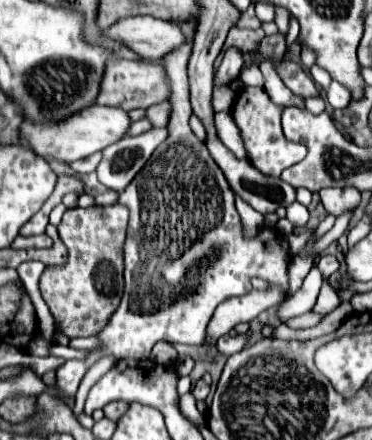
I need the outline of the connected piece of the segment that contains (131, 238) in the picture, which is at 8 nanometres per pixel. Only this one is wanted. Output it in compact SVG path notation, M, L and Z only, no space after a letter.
M173 19L171 23L179 25L179 29L185 35L185 43L173 49L169 55L163 55L161 63L167 73L167 81L171 87L169 103L169 139L165 139L151 159L145 163L145 167L139 171L139 175L131 181L127 191L121 193L119 203L127 205L131 211L129 217L129 229L125 239L125 293L121 299L119 309L109 319L107 327L99 333L99 339L103 341L103 349L91 351L91 357L87 361L67 361L63 367L57 369L57 389L61 389L65 395L73 397L77 393L79 381L87 373L87 369L105 355L113 355L117 359L133 357L133 359L149 359L151 347L157 341L167 343L187 343L187 345L203 345L205 331L209 325L209 319L219 303L223 303L229 297L247 295L251 291L251 279L259 277L267 283L273 283L281 287L283 293L289 291L289 253L281 247L283 233L277 229L263 227L259 229L257 237L247 239L243 235L243 223L235 209L235 195L223 175L223 171L217 167L213 157L209 155L207 147L193 135L189 127L189 117L193 115L191 103L189 103L189 79L187 79L187 63L193 49L193 37L195 37L195 21L193 19Z

